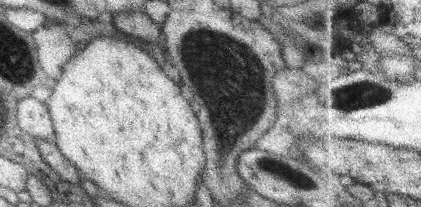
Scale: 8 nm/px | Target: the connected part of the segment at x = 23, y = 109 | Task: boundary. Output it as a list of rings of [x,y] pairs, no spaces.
[[[24,98],[18,102],[16,122],[26,134],[37,140],[46,140],[53,135],[53,126],[48,118],[48,112],[46,112],[46,104],[42,104],[34,98]]]

